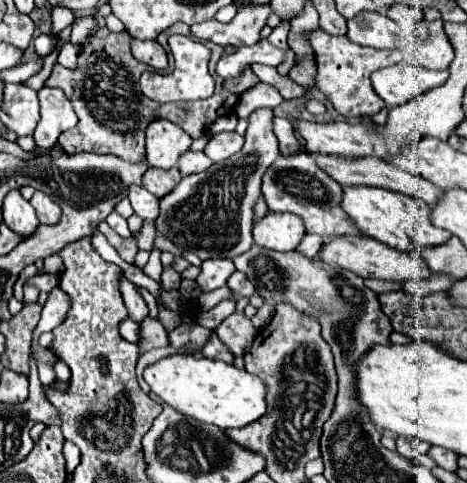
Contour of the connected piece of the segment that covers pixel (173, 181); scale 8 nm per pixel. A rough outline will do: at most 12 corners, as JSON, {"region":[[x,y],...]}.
{"region":[[148,167],[142,185],[164,197],[180,183],[176,167]]}

